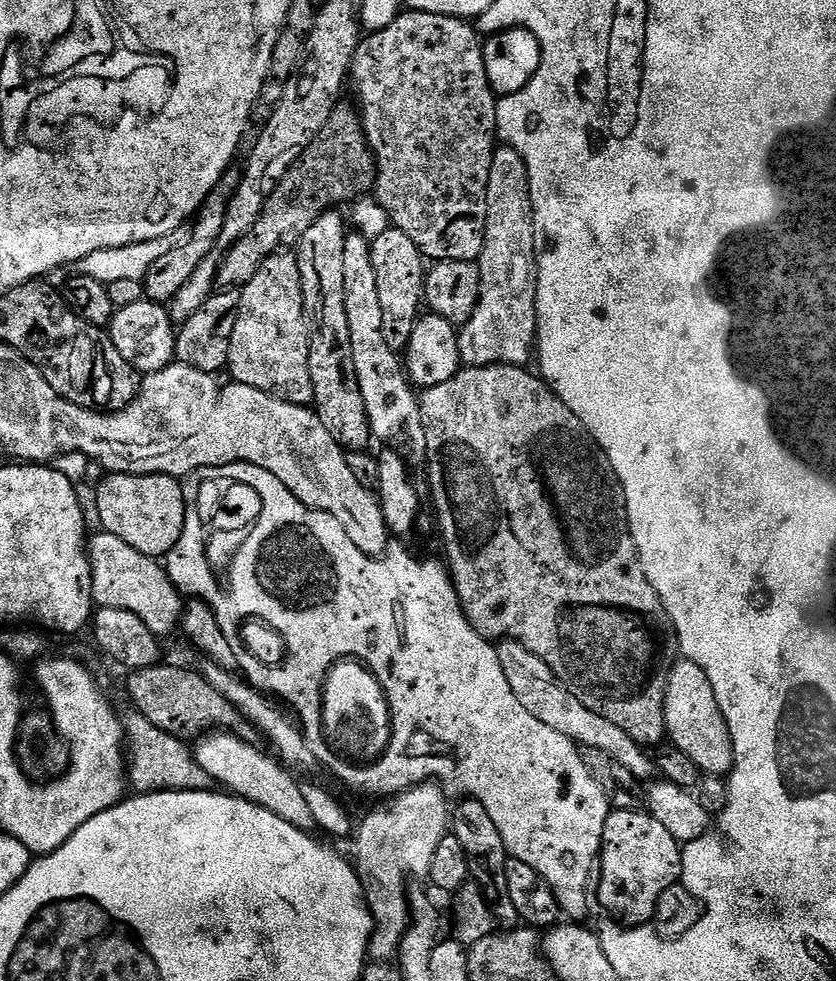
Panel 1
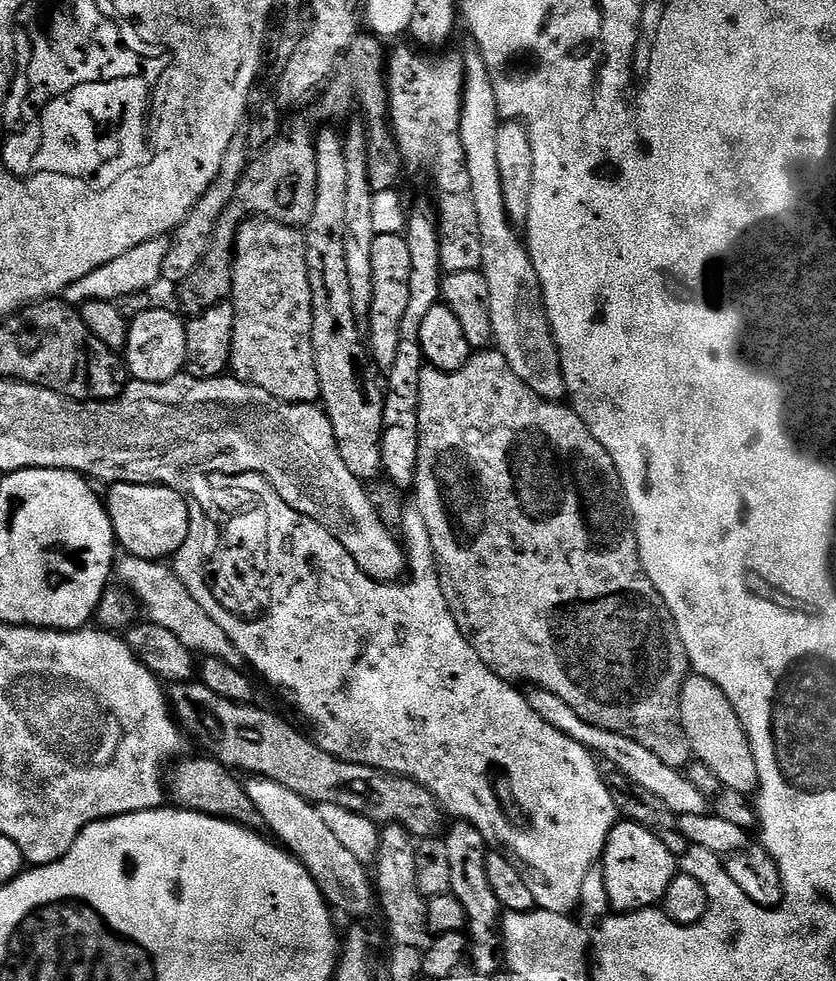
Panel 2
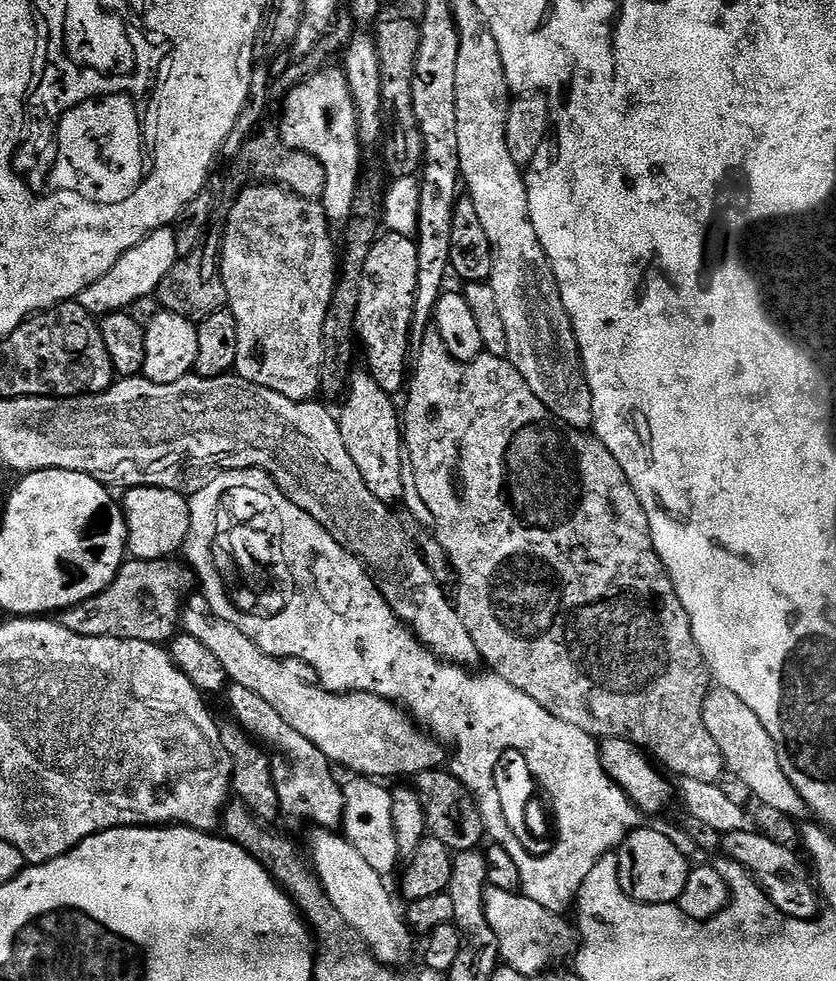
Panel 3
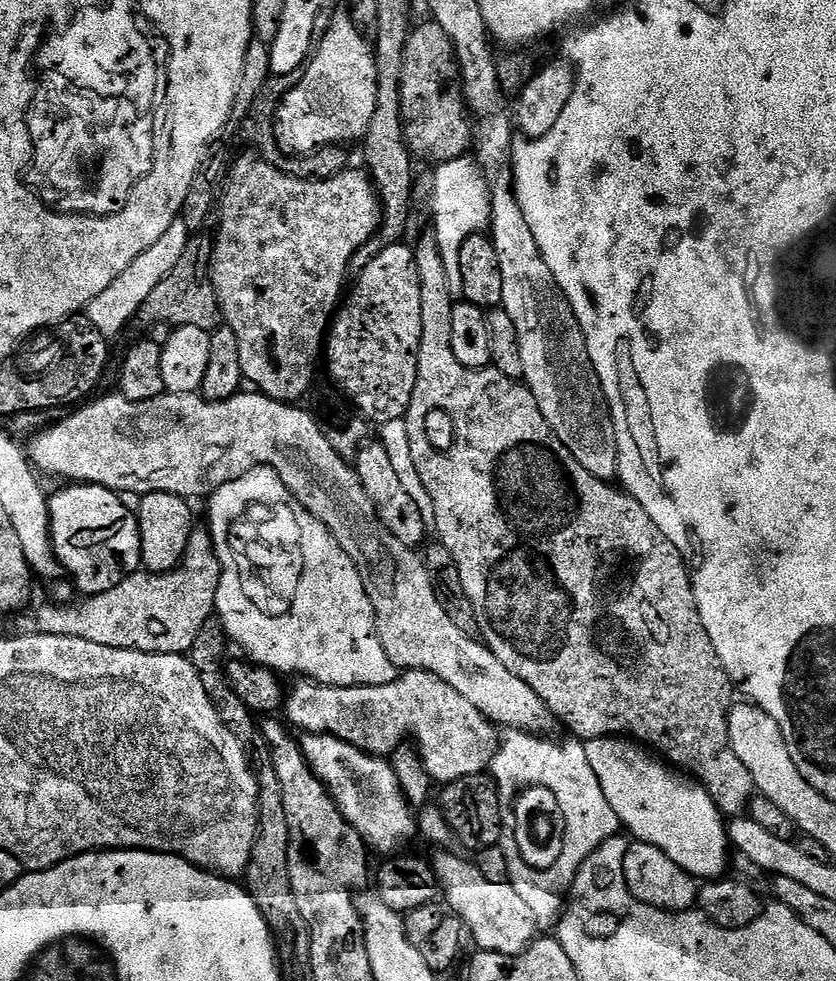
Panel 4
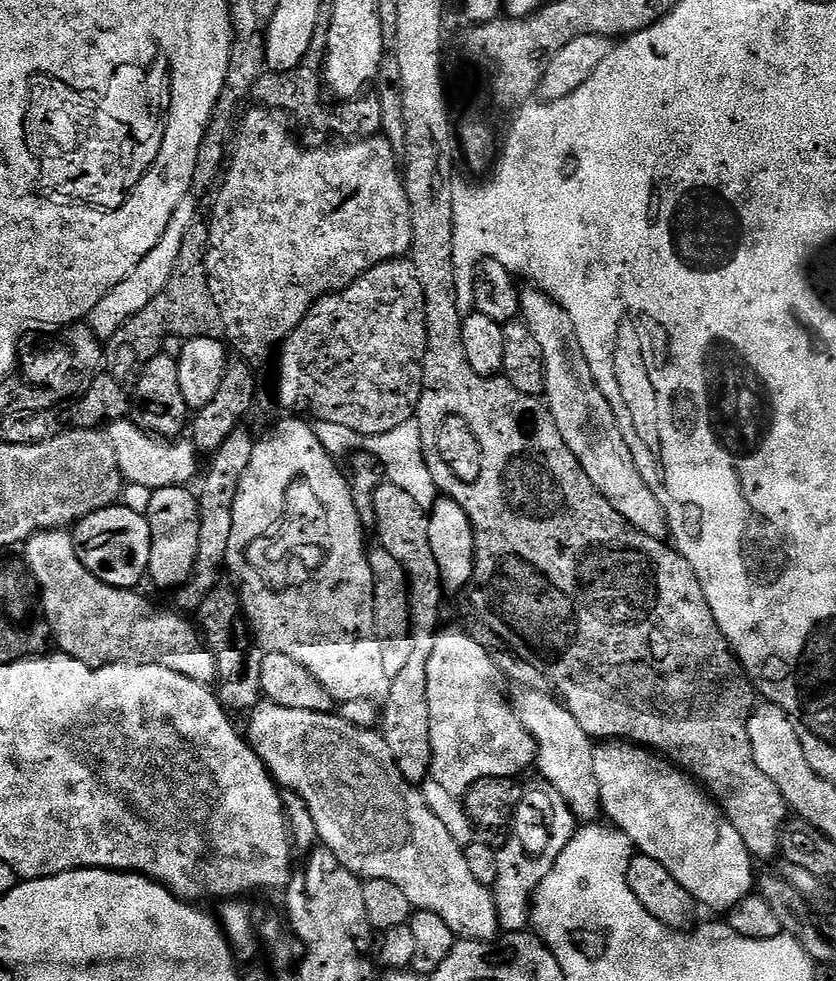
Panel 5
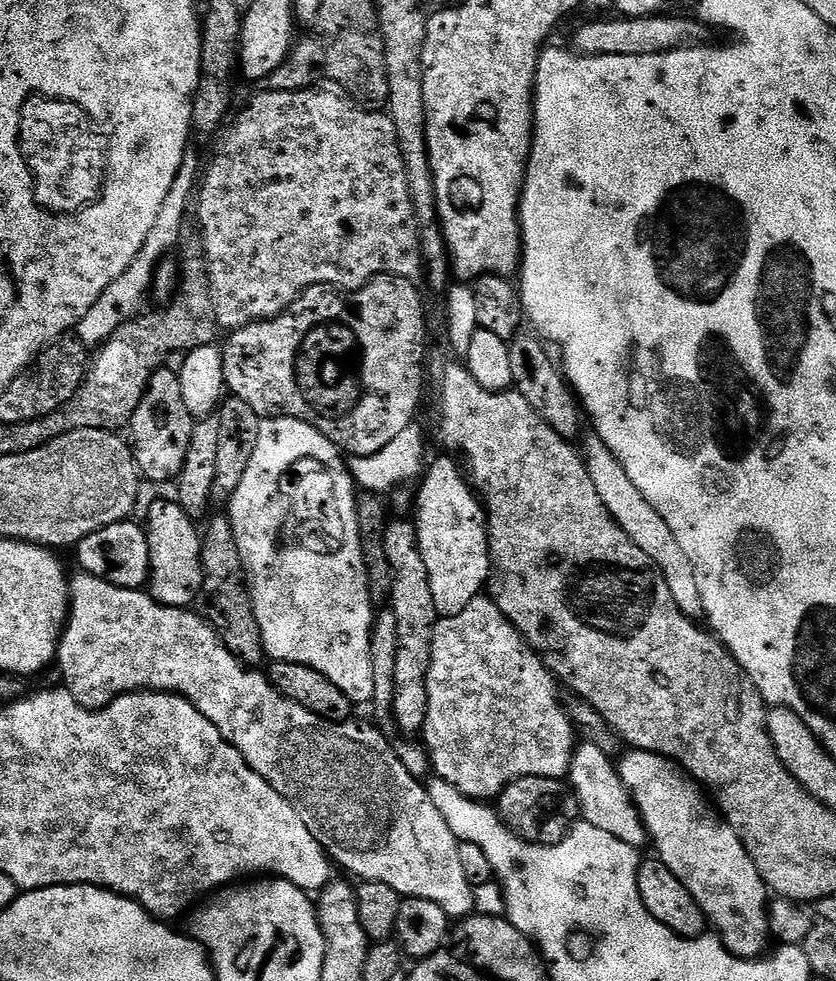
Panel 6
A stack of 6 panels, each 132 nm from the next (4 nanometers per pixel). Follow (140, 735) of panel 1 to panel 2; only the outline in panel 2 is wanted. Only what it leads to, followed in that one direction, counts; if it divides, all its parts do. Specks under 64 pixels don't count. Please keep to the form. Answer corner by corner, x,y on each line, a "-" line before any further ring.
200,754
197,760
183,759
182,763
176,770
176,774
171,775
170,778
170,796
172,796
177,805
182,808
187,808
190,812
201,812
207,816
217,816
219,820
232,820
236,824
240,824
243,828
251,828
253,830
260,830
265,827
262,814
258,814
258,806
254,806
254,802
250,802
250,794
247,787
240,784
241,777
237,775
233,769
227,768
225,764
220,763
219,760
213,760
207,755

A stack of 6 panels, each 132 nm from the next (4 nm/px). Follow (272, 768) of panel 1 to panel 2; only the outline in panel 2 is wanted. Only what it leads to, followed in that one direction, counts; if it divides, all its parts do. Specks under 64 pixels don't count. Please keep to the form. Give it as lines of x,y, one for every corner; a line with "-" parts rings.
252,778
249,781
246,787
250,802
258,806
258,814
262,814
267,831
272,831
277,836
273,837
306,866
333,909
341,908
352,916
364,916
372,907
377,907
378,896
369,869
338,842
333,831
323,822
321,809
317,805
303,800
294,794
294,790
286,790
286,786
273,780

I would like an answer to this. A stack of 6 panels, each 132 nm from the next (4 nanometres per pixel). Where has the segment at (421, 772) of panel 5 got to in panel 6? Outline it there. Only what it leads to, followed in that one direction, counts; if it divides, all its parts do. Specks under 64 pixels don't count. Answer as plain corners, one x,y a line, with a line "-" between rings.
408,518
391,521
384,535
386,558
392,567
390,610
398,621
398,642
394,658
394,702
392,718
395,727
405,732
405,737
423,733
428,717
428,671
432,661
432,643
436,629
434,594
430,594
430,574
426,574
426,562
422,562
422,550
418,546
415,523

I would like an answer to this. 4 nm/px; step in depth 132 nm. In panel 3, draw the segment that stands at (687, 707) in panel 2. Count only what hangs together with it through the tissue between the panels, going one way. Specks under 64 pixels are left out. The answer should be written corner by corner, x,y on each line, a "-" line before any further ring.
722,687
709,692
704,703
704,725
718,746
725,769
735,779
741,780
763,807
778,810
793,818
805,815
804,800
783,773
770,734
766,734
766,728
762,722
758,722
754,710
750,710
750,706
746,706
738,694
730,694
730,690

